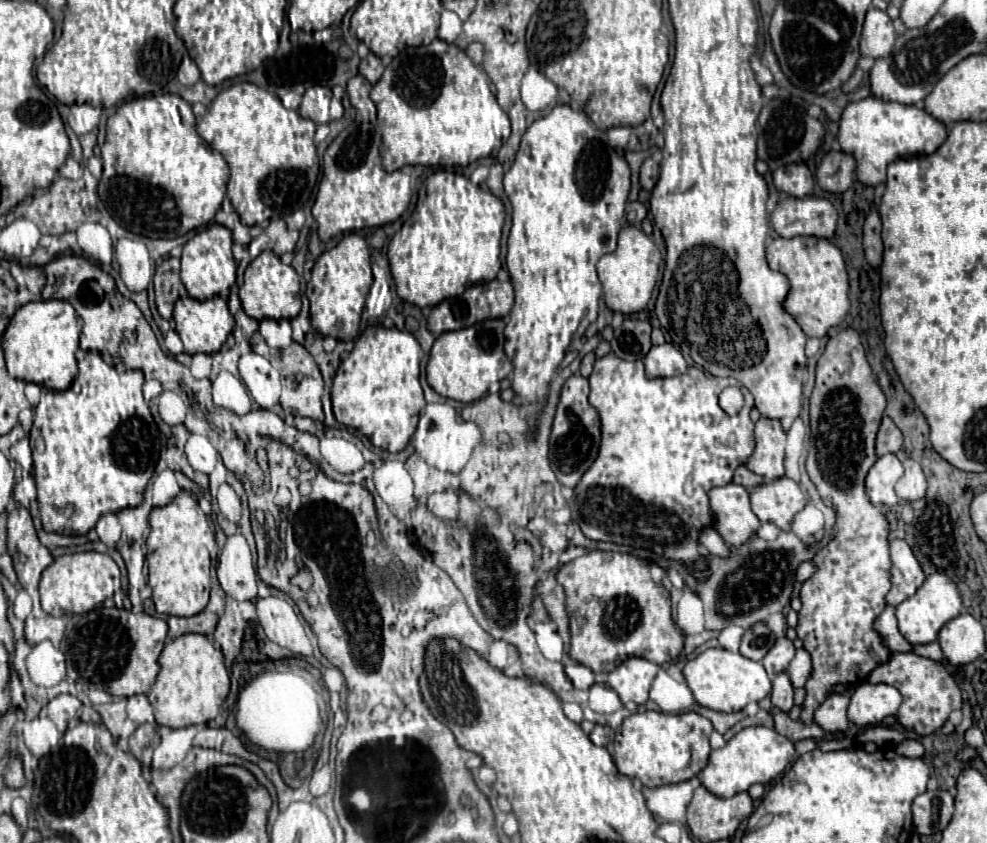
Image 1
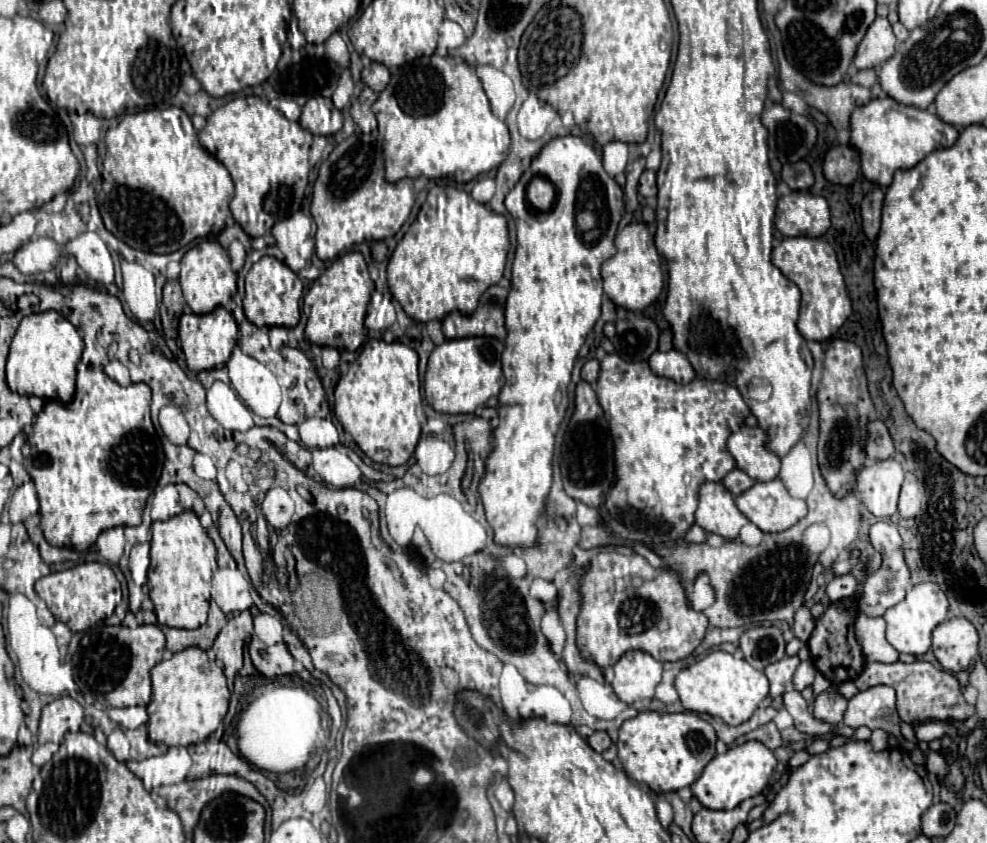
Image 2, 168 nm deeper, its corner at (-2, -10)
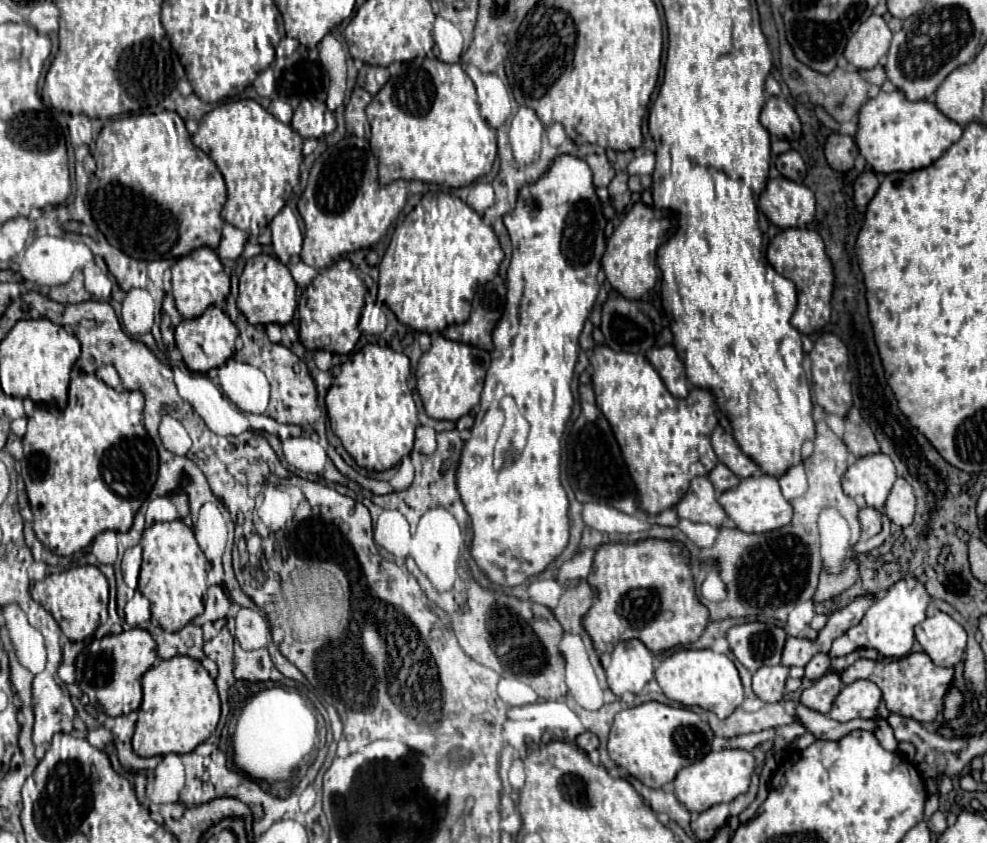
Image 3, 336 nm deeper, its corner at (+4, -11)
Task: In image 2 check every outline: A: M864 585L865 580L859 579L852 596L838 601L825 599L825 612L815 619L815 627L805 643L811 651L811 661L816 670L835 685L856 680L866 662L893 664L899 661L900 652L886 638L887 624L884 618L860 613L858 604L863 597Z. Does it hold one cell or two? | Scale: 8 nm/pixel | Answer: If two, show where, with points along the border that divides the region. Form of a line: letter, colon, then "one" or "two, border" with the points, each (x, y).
A: two, border (859, 612), (854, 622), (854, 632), (866, 661)

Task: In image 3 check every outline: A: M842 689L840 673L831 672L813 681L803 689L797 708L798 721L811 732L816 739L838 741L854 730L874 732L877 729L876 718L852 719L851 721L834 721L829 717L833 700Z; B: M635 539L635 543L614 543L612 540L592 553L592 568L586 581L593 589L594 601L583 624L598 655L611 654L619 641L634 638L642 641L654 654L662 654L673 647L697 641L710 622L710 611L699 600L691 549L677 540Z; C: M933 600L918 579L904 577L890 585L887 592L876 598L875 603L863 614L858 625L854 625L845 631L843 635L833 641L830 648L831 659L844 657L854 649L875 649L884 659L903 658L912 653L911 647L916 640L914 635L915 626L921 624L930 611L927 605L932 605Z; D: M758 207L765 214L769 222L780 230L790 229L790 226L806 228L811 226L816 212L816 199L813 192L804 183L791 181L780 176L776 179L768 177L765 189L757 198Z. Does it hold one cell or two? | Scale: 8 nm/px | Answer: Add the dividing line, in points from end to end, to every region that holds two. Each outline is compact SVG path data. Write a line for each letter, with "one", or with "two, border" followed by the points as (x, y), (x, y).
A: two, border (800, 704), (814, 710), (827, 714)
B: one
C: one
D: one

